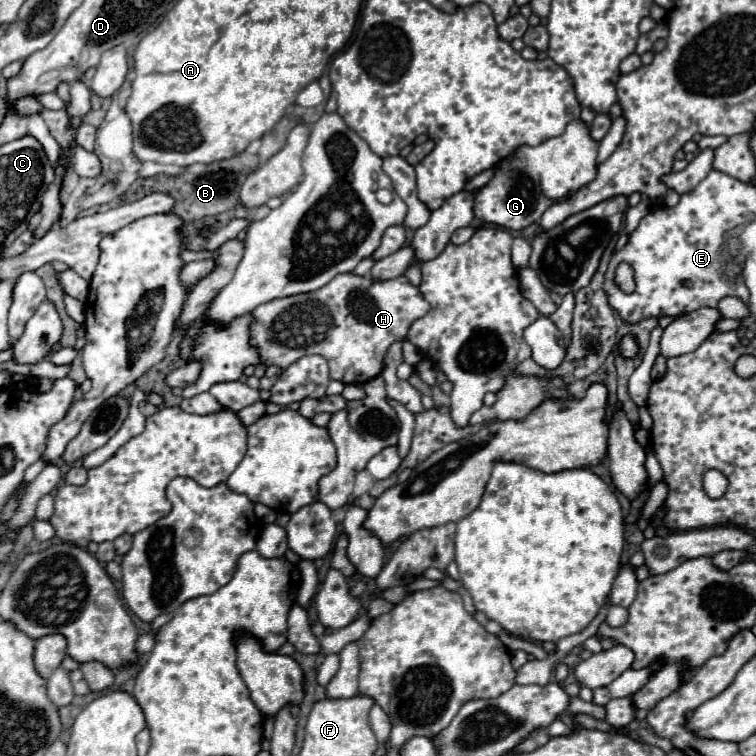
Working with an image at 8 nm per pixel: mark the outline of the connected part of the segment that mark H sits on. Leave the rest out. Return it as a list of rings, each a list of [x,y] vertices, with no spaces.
[[[337,274],[325,288],[257,306],[249,326],[249,344],[259,352],[265,366],[287,368],[307,354],[319,354],[327,360],[333,380],[365,384],[381,374],[387,348],[403,340],[409,326],[427,312],[429,304],[405,276],[373,280],[369,276]]]

